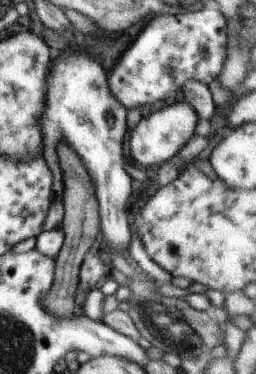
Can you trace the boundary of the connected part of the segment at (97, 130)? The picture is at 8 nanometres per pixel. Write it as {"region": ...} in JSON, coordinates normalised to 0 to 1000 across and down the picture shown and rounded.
{"region":[[[285,142],[270,152],[230,152],[230,158],[277,158],[277,163],[238,163],[230,174],[215,168],[223,184],[207,190],[207,211],[184,225],[180,291],[156,313],[172,372],[168,422],[207,471],[203,540],[180,588],[168,594],[168,618],[242,612],[250,489],[219,393],[223,385],[262,380],[266,390],[316,422],[375,495],[375,529],[410,660],[441,674],[441,684],[504,682],[516,642],[504,527],[520,519],[512,497],[520,479],[488,457],[480,436],[480,372],[500,345],[492,326],[500,291],[438,251],[418,198],[379,168],[332,152],[293,152]]]}

